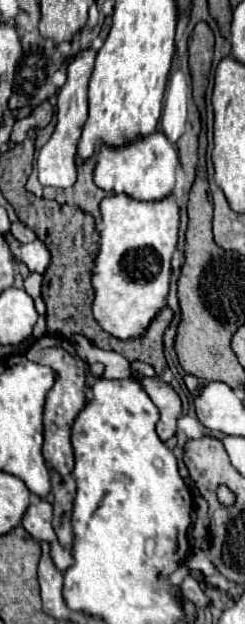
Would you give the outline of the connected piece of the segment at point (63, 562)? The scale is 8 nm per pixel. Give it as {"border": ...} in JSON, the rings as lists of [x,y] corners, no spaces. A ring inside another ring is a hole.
{"border":[[[55,544],[55,556],[53,556],[51,560],[53,560],[53,564],[55,564],[55,568],[57,568],[59,572],[65,572],[67,568],[73,566],[73,554],[71,554],[69,550],[61,548],[59,544]]]}

